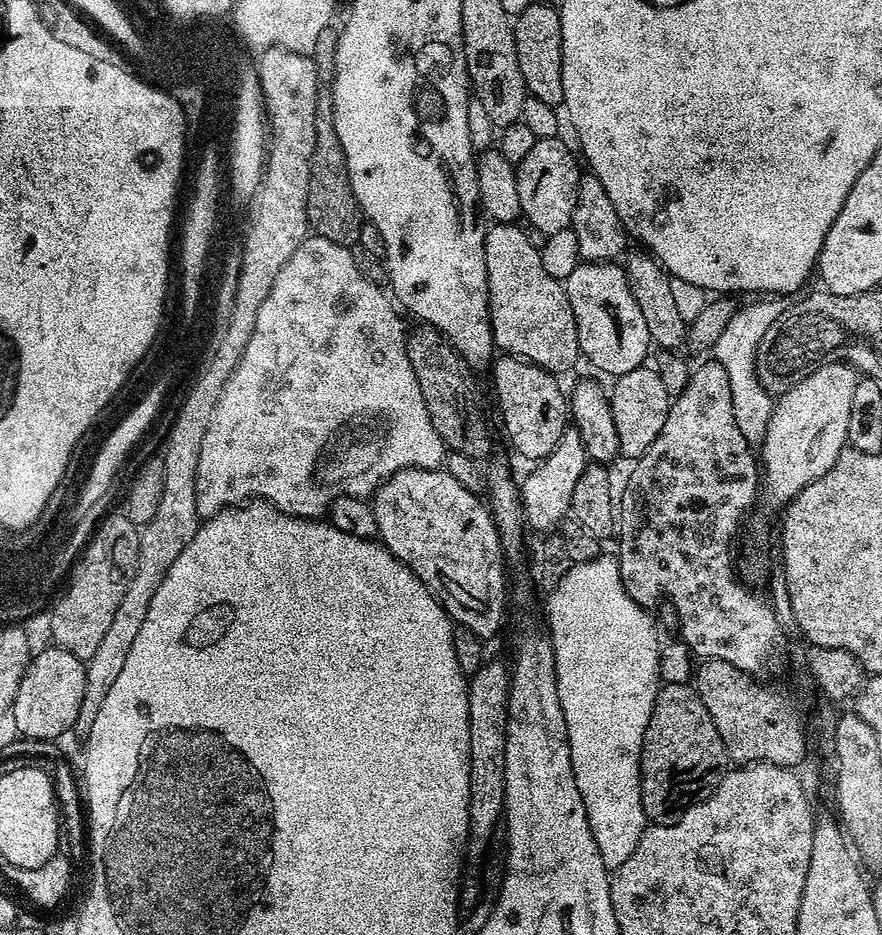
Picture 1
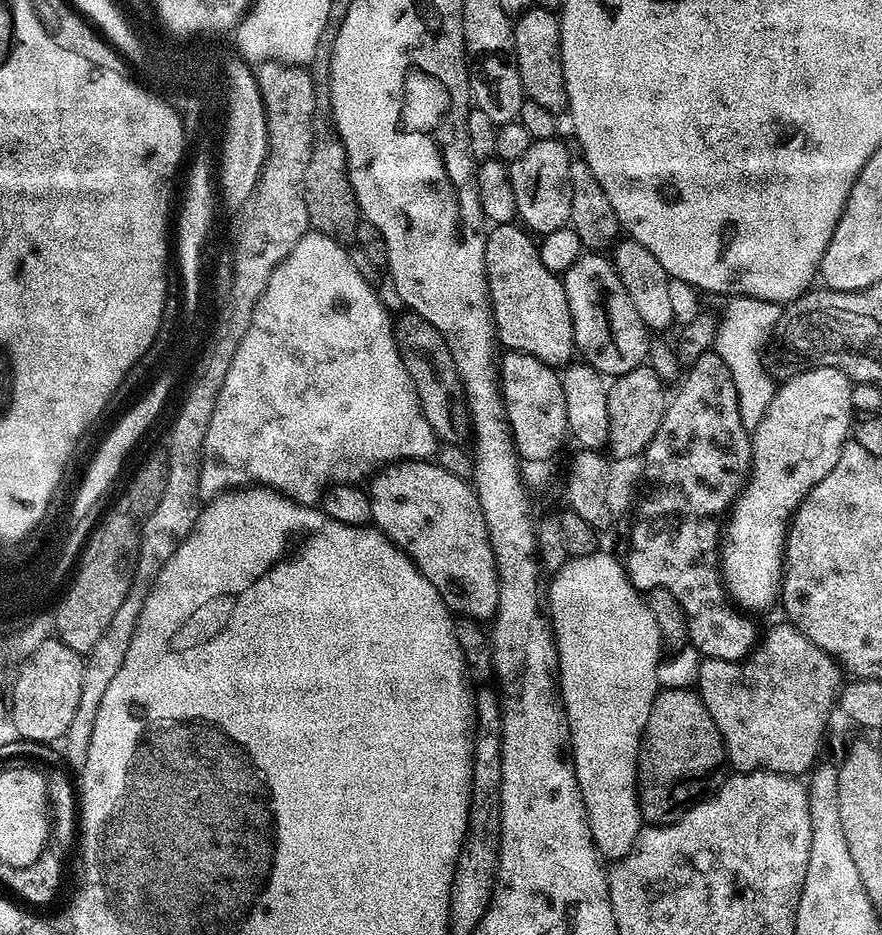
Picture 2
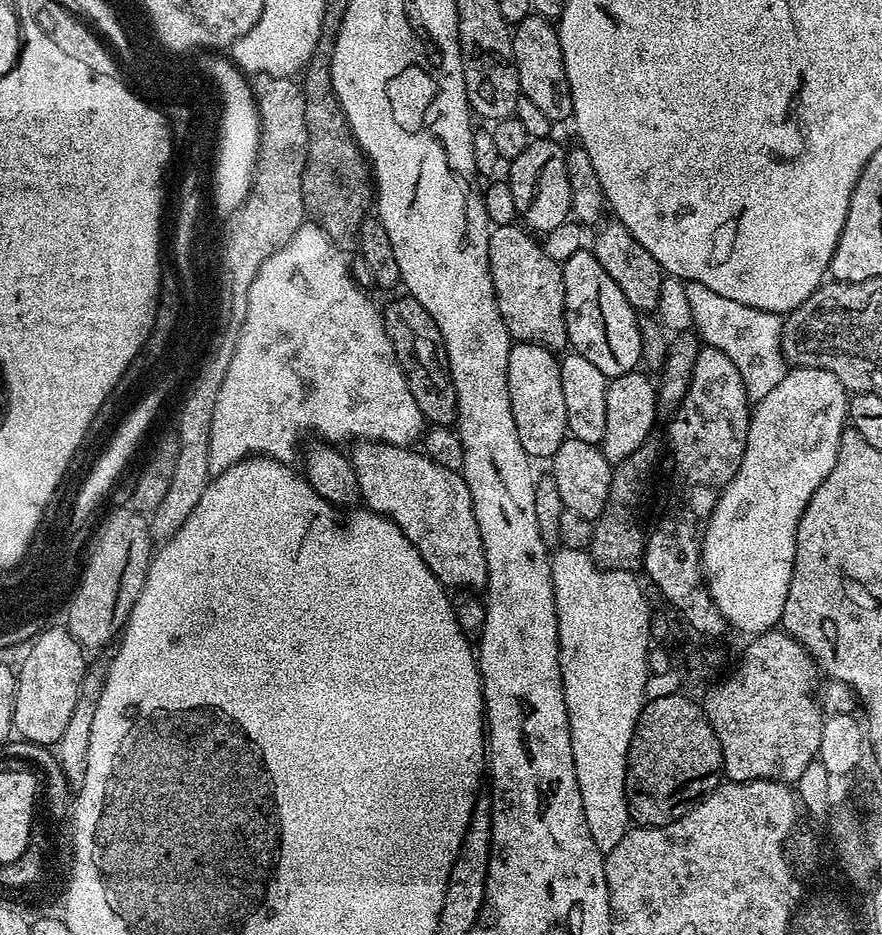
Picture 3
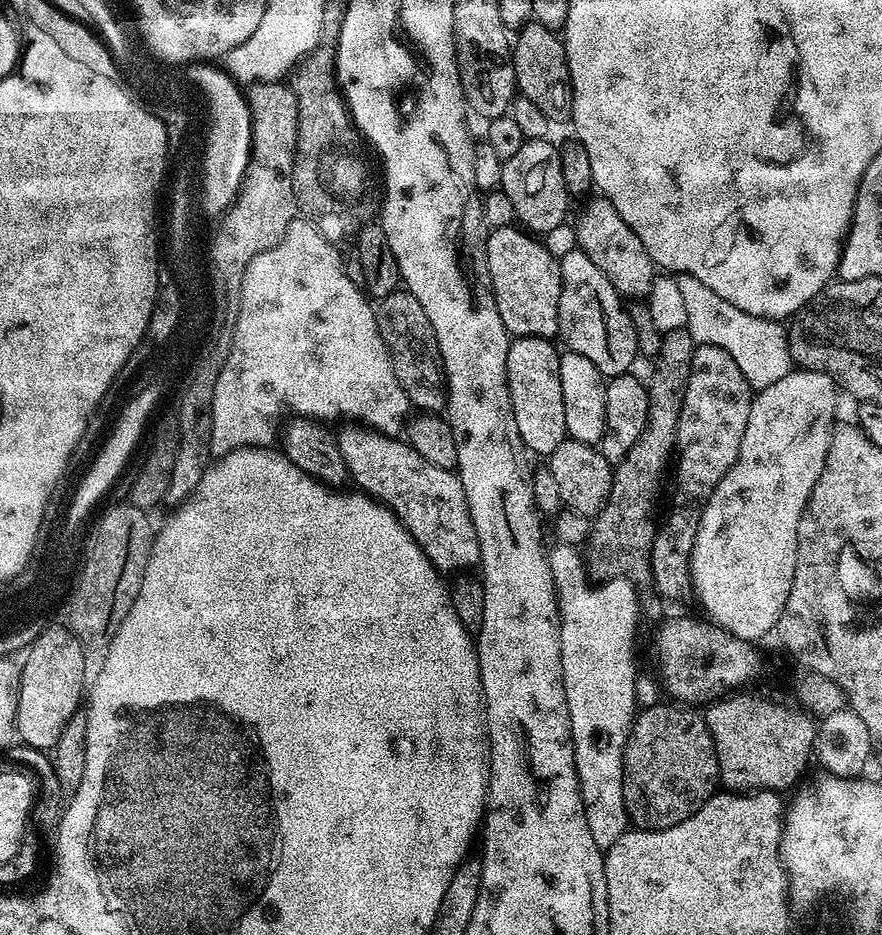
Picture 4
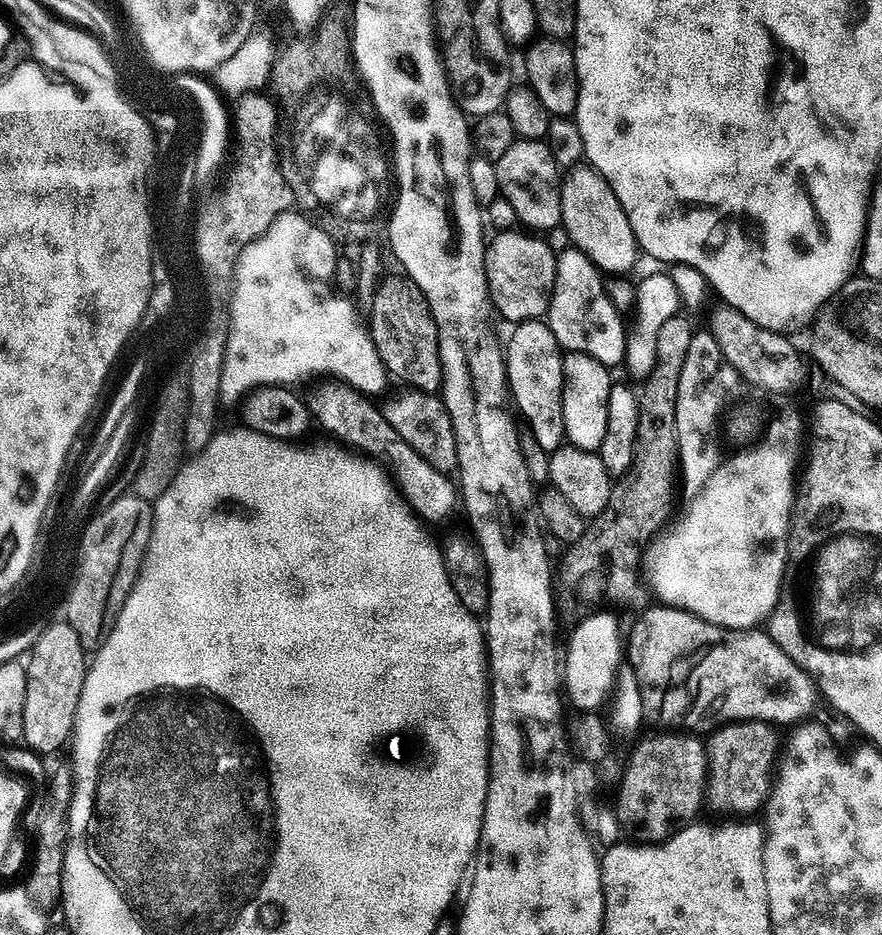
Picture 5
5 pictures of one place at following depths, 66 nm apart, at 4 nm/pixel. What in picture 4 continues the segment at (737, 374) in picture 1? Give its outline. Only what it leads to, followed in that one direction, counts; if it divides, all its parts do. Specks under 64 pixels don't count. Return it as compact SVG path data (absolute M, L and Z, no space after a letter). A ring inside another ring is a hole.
M688 272L679 273L675 280L676 296L680 299L681 310L684 311L682 324L688 329L690 338L696 344L709 344L726 350L726 354L730 354L730 358L738 362L738 370L742 370L742 378L746 378L746 382L753 390L774 386L778 378L786 378L786 374L793 371L794 361L788 349L788 334L781 321L767 320L764 316L746 314L746 310L738 310L738 306L726 302L726 298L718 298L718 294L714 294L714 290L706 286L706 282L698 282L698 278L694 278Z

